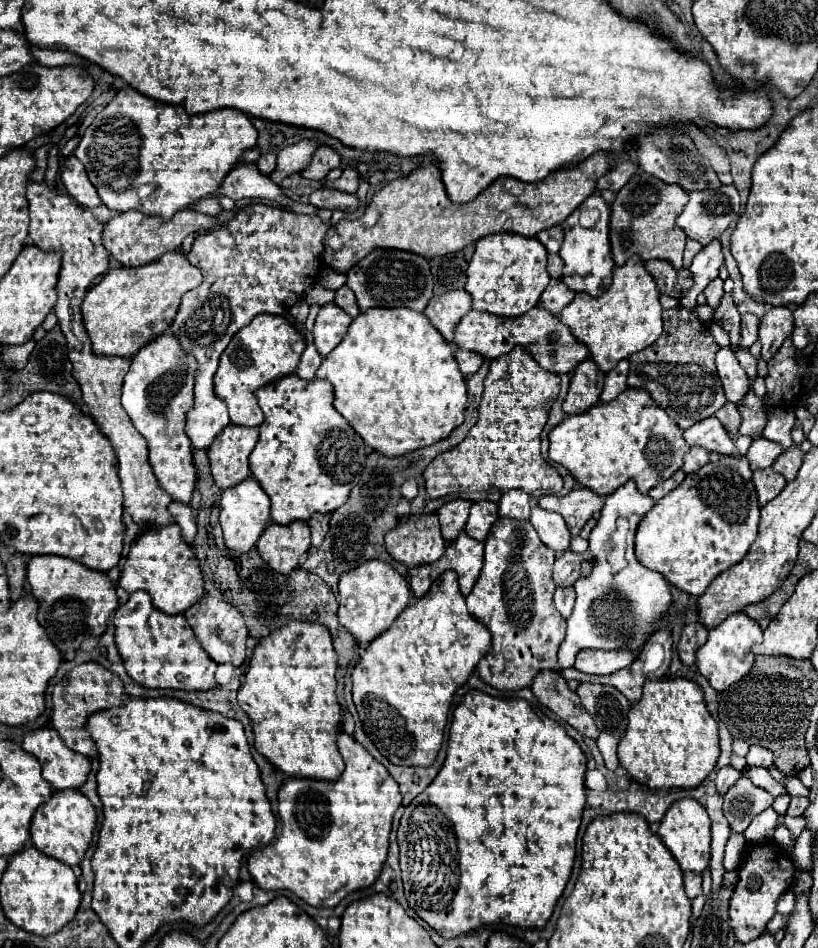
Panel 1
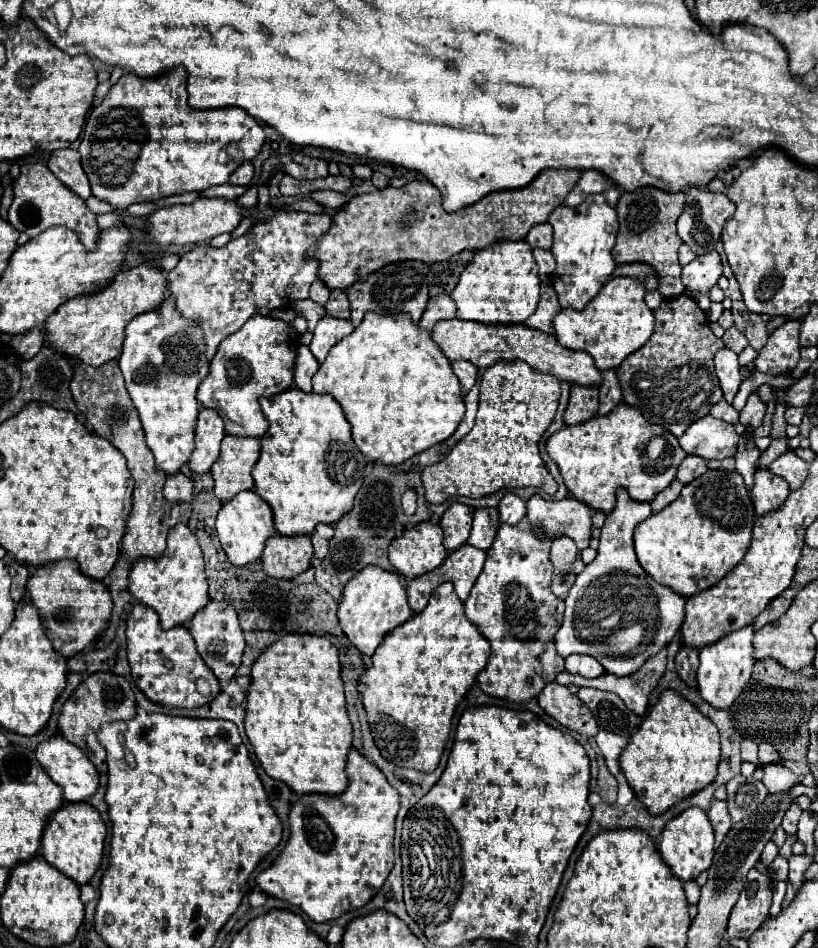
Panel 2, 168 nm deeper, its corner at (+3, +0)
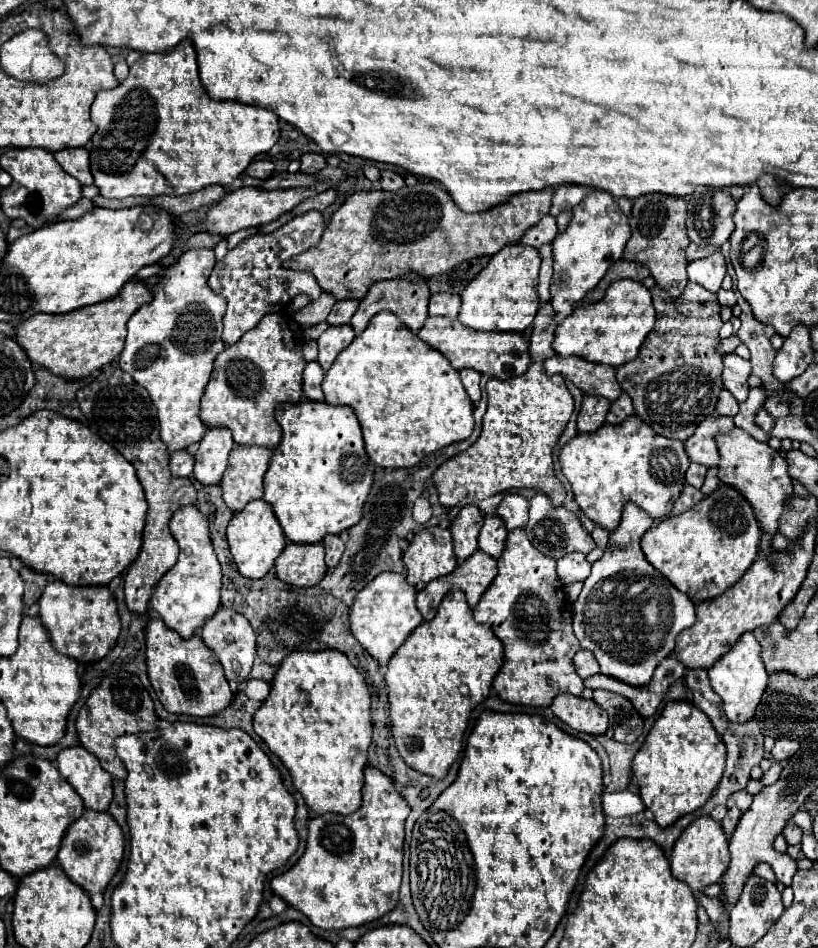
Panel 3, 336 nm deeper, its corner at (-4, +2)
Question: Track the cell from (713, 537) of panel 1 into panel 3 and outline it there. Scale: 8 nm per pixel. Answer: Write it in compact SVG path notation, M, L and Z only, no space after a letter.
M720 485L694 509L652 527L642 537L642 551L646 561L678 591L694 599L694 603L702 603L722 595L750 569L758 557L760 535L760 525L746 499L736 489Z

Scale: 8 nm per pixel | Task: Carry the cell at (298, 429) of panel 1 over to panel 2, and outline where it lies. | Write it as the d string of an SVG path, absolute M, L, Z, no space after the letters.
M289 387L273 397L259 399L261 411L269 421L269 429L261 437L261 455L253 467L255 491L271 505L275 529L281 535L311 535L317 523L335 523L353 507L353 499L363 483L365 457L357 451L351 425L347 423L343 409L331 395L305 393L297 387Z

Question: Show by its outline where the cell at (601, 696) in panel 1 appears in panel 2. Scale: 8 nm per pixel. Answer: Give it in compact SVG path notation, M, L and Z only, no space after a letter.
M579 689L577 697L591 709L597 725L605 731L631 737L633 729L639 725L639 717L627 711L625 703L615 693L599 689Z

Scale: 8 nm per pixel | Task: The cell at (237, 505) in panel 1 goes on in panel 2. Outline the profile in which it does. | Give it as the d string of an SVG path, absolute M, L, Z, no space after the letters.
M253 489L241 491L233 499L223 503L223 507L217 515L217 533L219 533L221 547L233 565L241 567L251 561L257 561L263 553L265 541L275 533L271 507Z

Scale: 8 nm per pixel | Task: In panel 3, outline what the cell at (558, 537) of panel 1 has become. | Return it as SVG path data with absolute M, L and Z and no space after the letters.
M570 553L558 561L556 573L564 585L570 585L576 581L586 581L586 577L590 575L590 563L586 561L586 555Z

